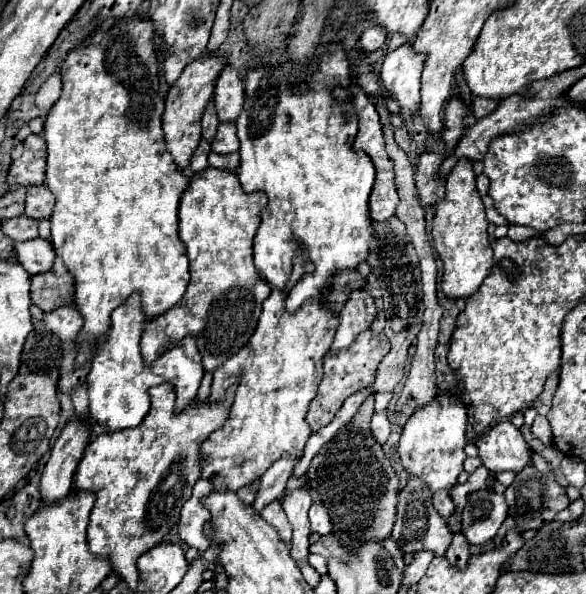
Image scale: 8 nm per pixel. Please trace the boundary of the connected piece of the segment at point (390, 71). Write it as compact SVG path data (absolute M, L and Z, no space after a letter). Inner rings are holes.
M402 45L396 51L388 53L384 57L384 63L378 71L378 81L380 81L380 89L384 93L388 93L394 101L398 101L400 111L398 117L402 121L410 121L414 117L414 113L418 111L420 105L420 73L422 73L422 61L424 57L420 53L414 53L412 45Z

